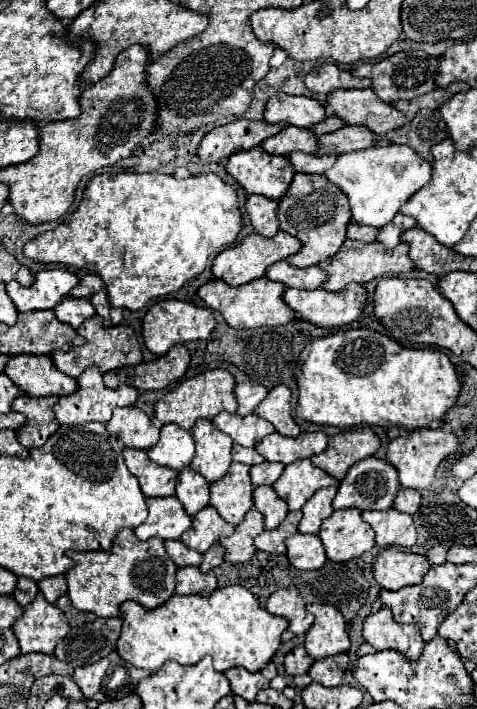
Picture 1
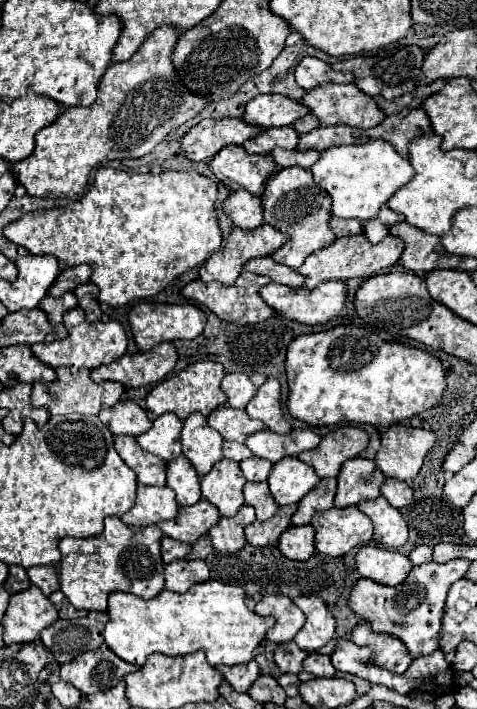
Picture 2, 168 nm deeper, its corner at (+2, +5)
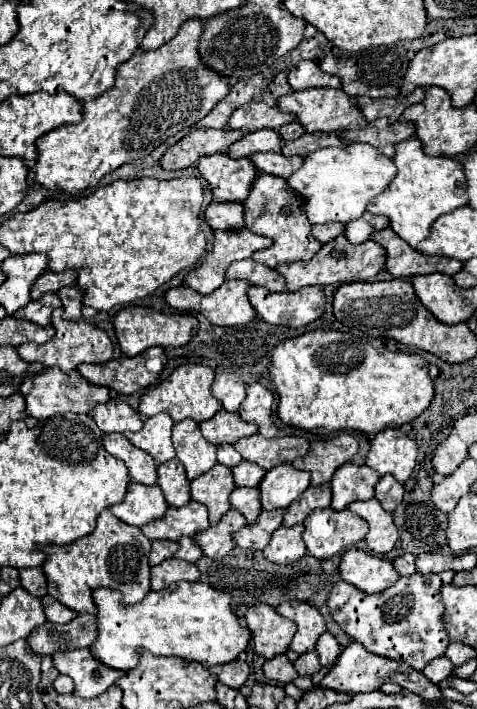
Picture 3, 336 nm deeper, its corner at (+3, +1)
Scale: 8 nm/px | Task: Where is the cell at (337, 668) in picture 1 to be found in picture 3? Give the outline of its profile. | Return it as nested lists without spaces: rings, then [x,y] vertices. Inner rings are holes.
[[[307,652],[307,654],[301,654],[295,662],[293,662],[295,670],[299,676],[311,676],[315,672],[319,672],[321,664],[319,664],[319,658],[317,658],[317,652]]]

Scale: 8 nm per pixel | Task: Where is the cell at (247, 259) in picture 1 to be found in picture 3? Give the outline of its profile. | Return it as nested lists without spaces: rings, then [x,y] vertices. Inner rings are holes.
[[[247,228],[215,230],[213,238],[211,252],[207,252],[203,262],[185,276],[185,284],[201,294],[209,294],[225,282],[225,268],[231,262],[251,258],[253,252],[271,246],[269,238],[257,236]]]

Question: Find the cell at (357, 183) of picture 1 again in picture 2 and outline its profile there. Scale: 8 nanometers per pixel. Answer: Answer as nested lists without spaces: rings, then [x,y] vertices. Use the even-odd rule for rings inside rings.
[[[370,140],[358,146],[334,146],[322,152],[320,160],[310,168],[316,184],[326,188],[332,198],[332,214],[338,218],[372,220],[380,208],[388,204],[390,196],[398,192],[414,176],[408,158],[402,158],[386,140]]]

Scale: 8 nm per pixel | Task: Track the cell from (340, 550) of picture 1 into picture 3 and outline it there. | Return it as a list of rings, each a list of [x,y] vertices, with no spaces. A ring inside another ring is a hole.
[[[317,508],[305,518],[303,540],[307,552],[319,560],[331,558],[353,548],[367,536],[367,524],[349,508],[337,512],[333,508]]]

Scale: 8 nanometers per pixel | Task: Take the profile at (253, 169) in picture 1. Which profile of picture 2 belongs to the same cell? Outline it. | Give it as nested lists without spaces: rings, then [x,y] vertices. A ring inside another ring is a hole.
[[[242,146],[222,148],[210,160],[210,168],[232,192],[248,190],[254,196],[262,196],[268,178],[278,172],[278,166],[270,154],[246,154]]]

